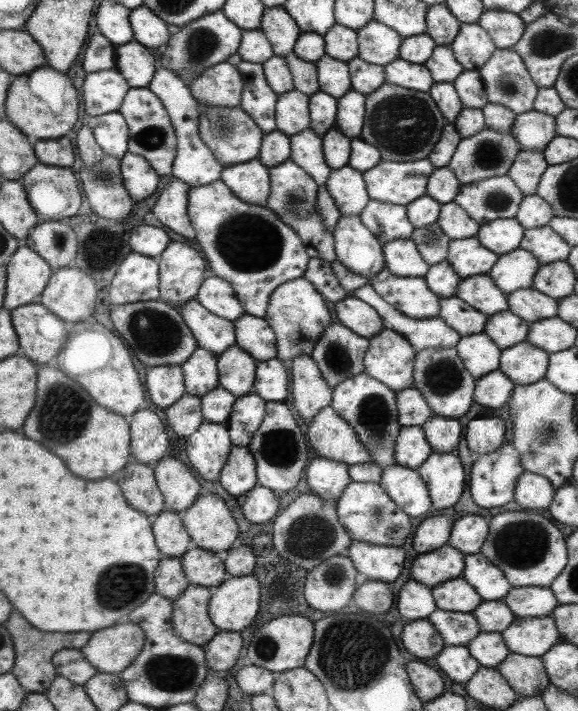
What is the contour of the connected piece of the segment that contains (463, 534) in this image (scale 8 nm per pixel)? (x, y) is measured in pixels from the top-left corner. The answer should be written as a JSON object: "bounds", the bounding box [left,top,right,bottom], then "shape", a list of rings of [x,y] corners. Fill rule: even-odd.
{"bounds":[447,516,488,556],"shape":[[[463,516],[452,522],[447,545],[459,550],[464,556],[480,553],[483,541],[488,535],[488,522],[481,516]]]}

